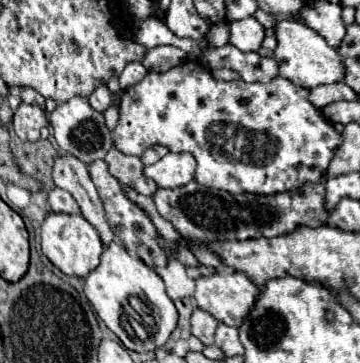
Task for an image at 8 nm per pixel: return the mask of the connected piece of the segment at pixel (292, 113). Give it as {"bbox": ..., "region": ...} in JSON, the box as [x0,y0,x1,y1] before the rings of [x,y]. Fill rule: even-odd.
{"bbox":[113,62,341,194],"region":[[[183,62],[181,66],[175,66],[167,72],[147,72],[147,76],[137,82],[135,86],[129,86],[121,98],[121,104],[119,104],[119,124],[117,128],[113,130],[113,138],[115,138],[115,146],[125,152],[125,154],[133,154],[133,156],[141,156],[147,148],[155,146],[155,144],[161,144],[161,146],[167,146],[171,152],[191,152],[193,158],[197,160],[197,174],[195,174],[195,180],[199,184],[207,184],[209,188],[215,188],[215,190],[225,190],[229,194],[239,194],[239,192],[249,192],[249,194],[275,194],[275,192],[287,192],[287,190],[295,190],[299,188],[301,184],[305,182],[315,182],[319,180],[321,172],[327,170],[327,164],[333,156],[333,150],[341,144],[341,136],[335,132],[333,124],[327,120],[327,116],[323,114],[321,108],[313,106],[309,102],[309,90],[303,88],[303,86],[295,86],[291,84],[289,80],[283,80],[281,76],[261,84],[261,82],[255,82],[255,84],[247,84],[243,80],[231,80],[231,82],[219,82],[211,76],[211,72],[201,64],[201,62]]]}

